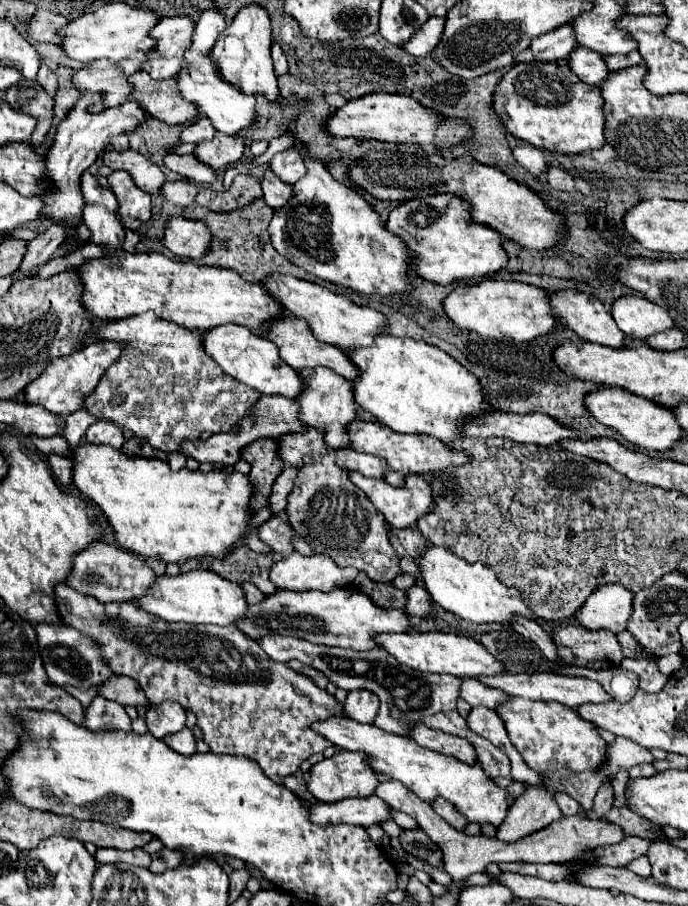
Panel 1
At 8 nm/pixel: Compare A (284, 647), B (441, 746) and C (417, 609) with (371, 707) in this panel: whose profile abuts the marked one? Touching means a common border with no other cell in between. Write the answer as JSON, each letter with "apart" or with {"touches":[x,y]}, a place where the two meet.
{"A":{"touches":[374,694]},"B":"apart","C":"apart"}

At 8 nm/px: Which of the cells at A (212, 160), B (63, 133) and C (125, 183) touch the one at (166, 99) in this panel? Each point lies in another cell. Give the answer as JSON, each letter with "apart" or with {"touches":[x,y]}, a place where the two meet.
{"A":"apart","B":{"touches":[140,106]},"C":"apart"}

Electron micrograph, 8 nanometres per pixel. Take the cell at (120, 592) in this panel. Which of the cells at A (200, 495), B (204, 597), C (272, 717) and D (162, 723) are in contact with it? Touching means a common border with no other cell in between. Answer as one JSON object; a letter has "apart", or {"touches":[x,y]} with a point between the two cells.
{"A":{"touches":[129,551]},"B":{"touches":[145,591]},"C":{"touches":[94,596]},"D":"apart"}

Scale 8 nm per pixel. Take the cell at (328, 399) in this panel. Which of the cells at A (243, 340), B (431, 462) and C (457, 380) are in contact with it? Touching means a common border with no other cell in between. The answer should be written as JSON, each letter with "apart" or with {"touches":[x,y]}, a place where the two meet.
{"A":{"touches":[301,384]},"B":{"touches":[348,433]},"C":{"touches":[353,394]}}

